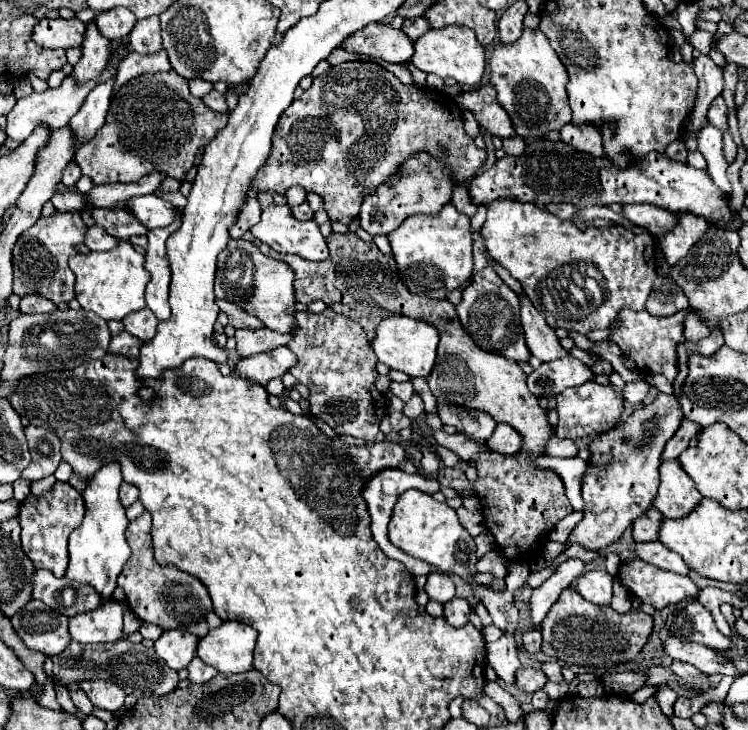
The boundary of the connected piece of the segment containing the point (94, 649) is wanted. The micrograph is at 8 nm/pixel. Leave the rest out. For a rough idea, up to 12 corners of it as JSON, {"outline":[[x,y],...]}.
{"outline":[[70,641],[54,655],[64,685],[102,679],[136,697],[178,685],[152,647]]}

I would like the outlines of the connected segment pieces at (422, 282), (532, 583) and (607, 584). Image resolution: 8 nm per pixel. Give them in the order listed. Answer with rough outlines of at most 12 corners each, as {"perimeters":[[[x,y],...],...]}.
{"perimeters":[[[452,203],[388,239],[402,281],[444,299],[472,277],[470,219]],[[551,567],[531,572],[527,585],[535,589],[554,573]],[[586,571],[576,591],[594,605],[610,605],[614,577]]]}

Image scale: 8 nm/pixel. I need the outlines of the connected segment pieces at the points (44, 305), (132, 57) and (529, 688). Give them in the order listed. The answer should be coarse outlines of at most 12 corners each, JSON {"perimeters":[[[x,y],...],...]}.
{"perimeters":[[[38,295],[20,299],[20,313],[50,313],[56,305]],[[166,51],[128,53],[118,65],[114,93],[144,73],[170,71]],[[520,667],[516,687],[536,693],[548,677],[540,669]]]}

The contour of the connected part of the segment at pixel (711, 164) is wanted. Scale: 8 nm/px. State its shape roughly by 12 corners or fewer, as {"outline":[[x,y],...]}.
{"outline":[[706,125],[698,133],[698,151],[708,163],[714,185],[732,195],[726,179],[722,131]]}

